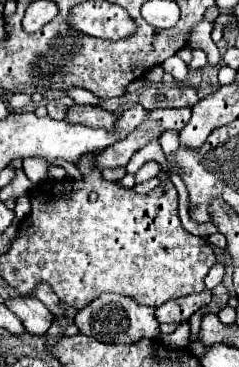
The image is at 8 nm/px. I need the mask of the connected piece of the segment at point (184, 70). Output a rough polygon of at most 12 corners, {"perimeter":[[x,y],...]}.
{"perimeter":[[177,54],[162,63],[176,81],[186,81],[188,65]]}

